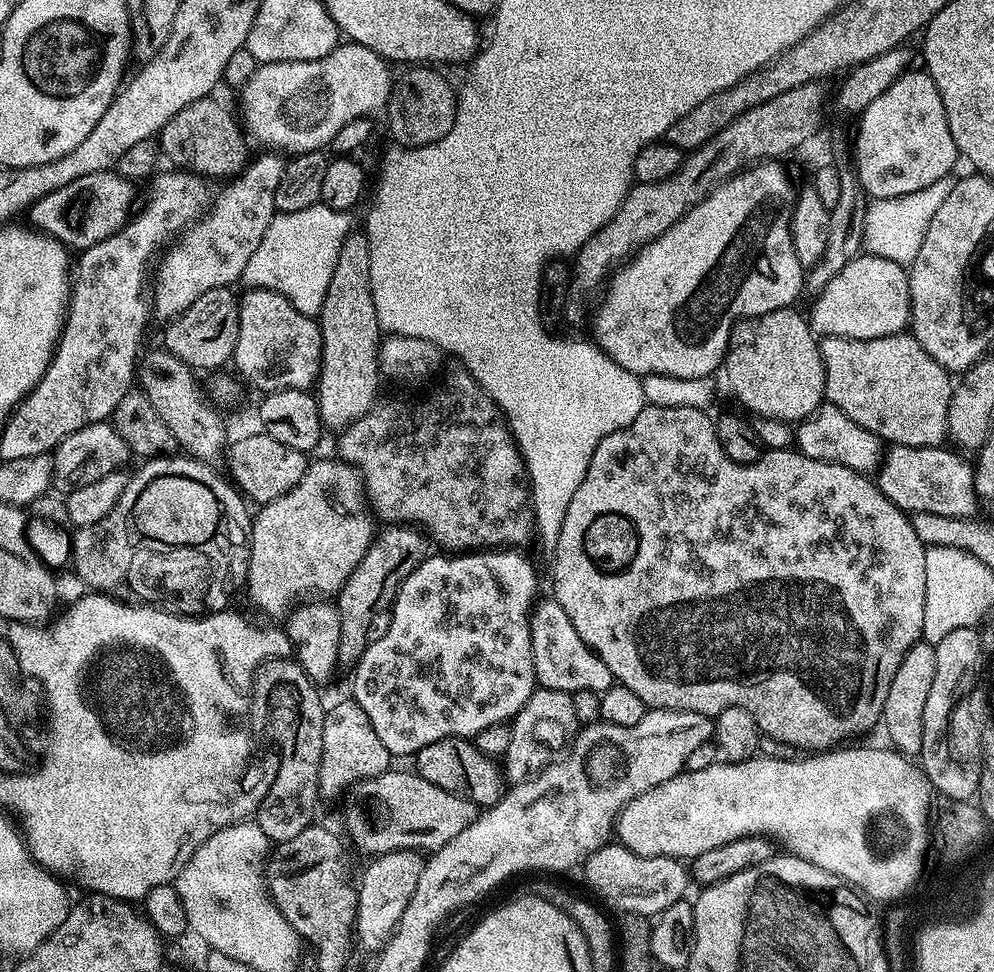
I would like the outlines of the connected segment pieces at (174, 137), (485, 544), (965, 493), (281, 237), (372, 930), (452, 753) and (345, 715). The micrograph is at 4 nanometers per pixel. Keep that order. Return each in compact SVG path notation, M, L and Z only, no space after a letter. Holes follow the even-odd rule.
M203 96L198 102L190 102L190 106L182 106L182 110L178 110L178 114L174 114L158 134L163 159L169 160L172 163L169 165L177 169L187 170L201 178L239 176L250 163L249 141L237 117L233 116L212 96Z
M457 370L457 372L450 373L449 376L442 377L440 385L429 396L424 396L421 400L383 401L381 399L374 403L363 416L353 420L339 433L339 436L339 459L343 463L349 464L351 468L355 468L357 476L363 481L362 492L366 497L367 507L377 521L379 521L378 519L385 520L383 523L388 526L415 526L431 543L433 540L440 547L437 549L447 550L452 554L467 554L473 550L520 550L525 547L523 544L534 540L536 518L532 512L532 494L526 475L524 458L521 456L519 448L516 447L516 440L508 428L504 411L492 401L490 394L469 372ZM371 476L441 476L444 480L368 480Z
M901 444L889 447L882 457L878 469L878 483L882 494L894 502L903 512L915 514L929 512L930 514L949 515L950 518L975 517L976 473L973 465L967 464L961 453L947 452L947 447L911 448Z
M321 203L306 210L282 212L273 216L270 226L266 226L266 234L262 234L262 242L258 242L258 250L254 250L254 254L250 254L250 262L246 262L243 283L246 282L248 288L265 288L282 294L299 312L315 317L322 310L322 302L326 302L326 290L330 290L330 278L334 278L338 250L349 234L348 219L349 213L336 212Z
M401 848L397 852L385 852L377 855L376 860L364 872L360 884L358 880L358 895L356 897L356 926L354 929L355 939L364 948L373 948L373 950L383 947L388 937L396 930L396 924L402 918L402 910L410 902L414 894L414 886L418 886L418 874L422 874L424 869L425 857L419 851L411 848Z
M447 736L438 742L430 742L430 746L422 746L422 750L415 753L415 760L417 776L426 778L426 782L434 782L434 786L442 786L442 790L453 792L455 796L464 796L477 806L496 804L506 791L501 765L463 736Z
M345 698L329 707L324 713L322 726L322 762L320 763L320 793L325 800L336 800L356 787L362 780L369 780L389 771L394 757L382 746L382 738L374 734L374 726L370 726L370 718L366 718L366 710L358 706L355 700Z

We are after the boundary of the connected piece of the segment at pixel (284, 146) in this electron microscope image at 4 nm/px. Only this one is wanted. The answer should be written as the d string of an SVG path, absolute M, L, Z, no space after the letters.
M351 42L337 44L326 58L260 64L241 87L239 115L243 127L253 141L280 154L321 151L331 145L334 134L346 122L371 117L372 112L387 105L394 85L388 68L389 61L374 54L374 50Z

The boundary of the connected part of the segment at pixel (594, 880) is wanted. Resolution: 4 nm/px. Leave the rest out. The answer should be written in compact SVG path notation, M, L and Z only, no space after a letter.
M609 842L588 856L582 871L589 886L609 909L617 908L620 914L636 913L652 918L674 906L674 902L685 899L690 872L680 864L683 863L675 856L639 856L619 842Z

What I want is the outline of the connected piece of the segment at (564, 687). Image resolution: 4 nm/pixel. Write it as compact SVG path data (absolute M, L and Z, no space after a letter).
M555 598L547 599L541 604L537 603L528 617L537 685L571 693L578 690L605 692L614 683L611 670L604 665L602 658L598 658L593 648L586 646L586 642L578 638L578 630L574 630L566 610L558 606Z

